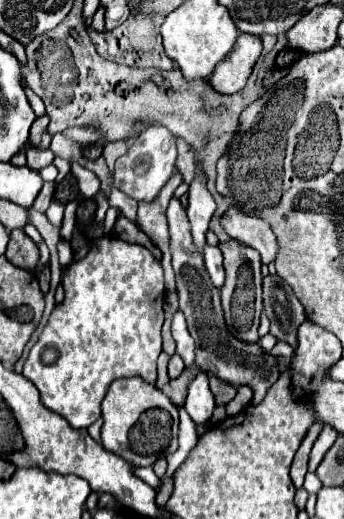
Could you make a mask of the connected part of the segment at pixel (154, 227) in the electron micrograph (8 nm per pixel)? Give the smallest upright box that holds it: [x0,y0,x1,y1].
[137,173,183,289]

